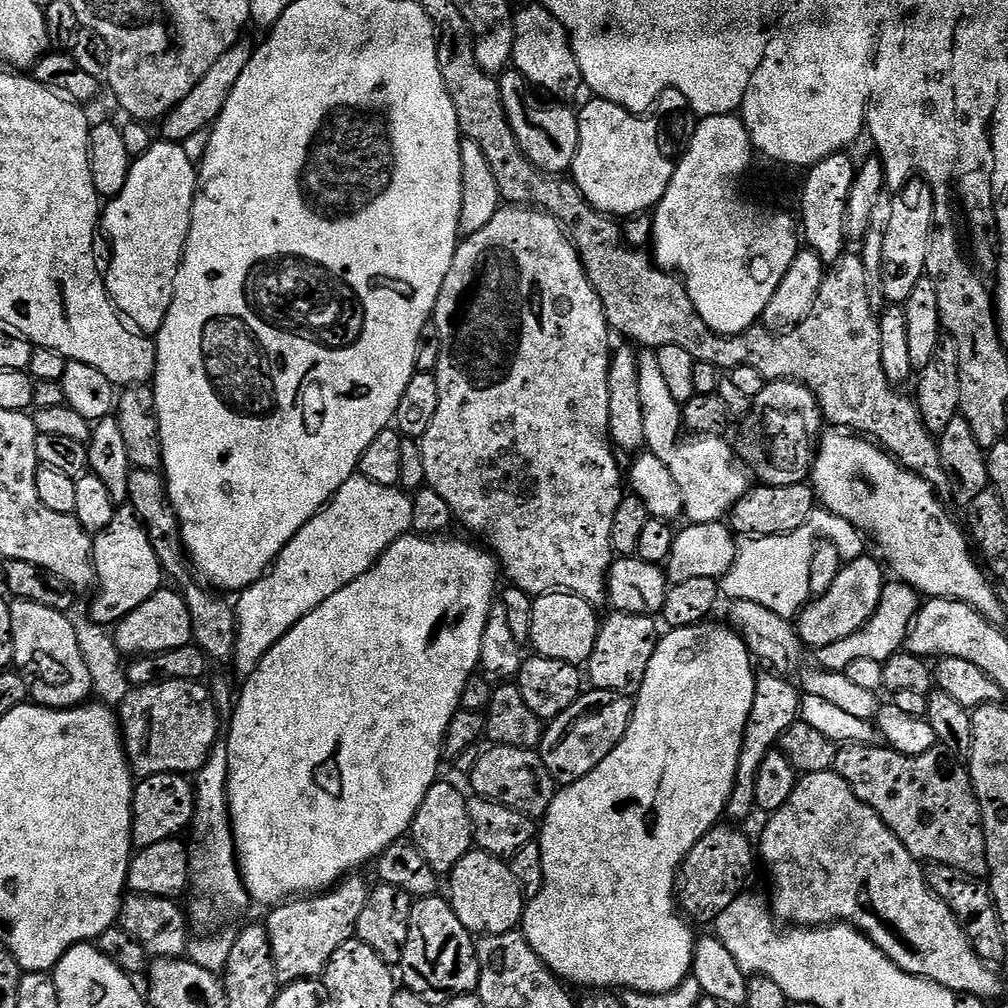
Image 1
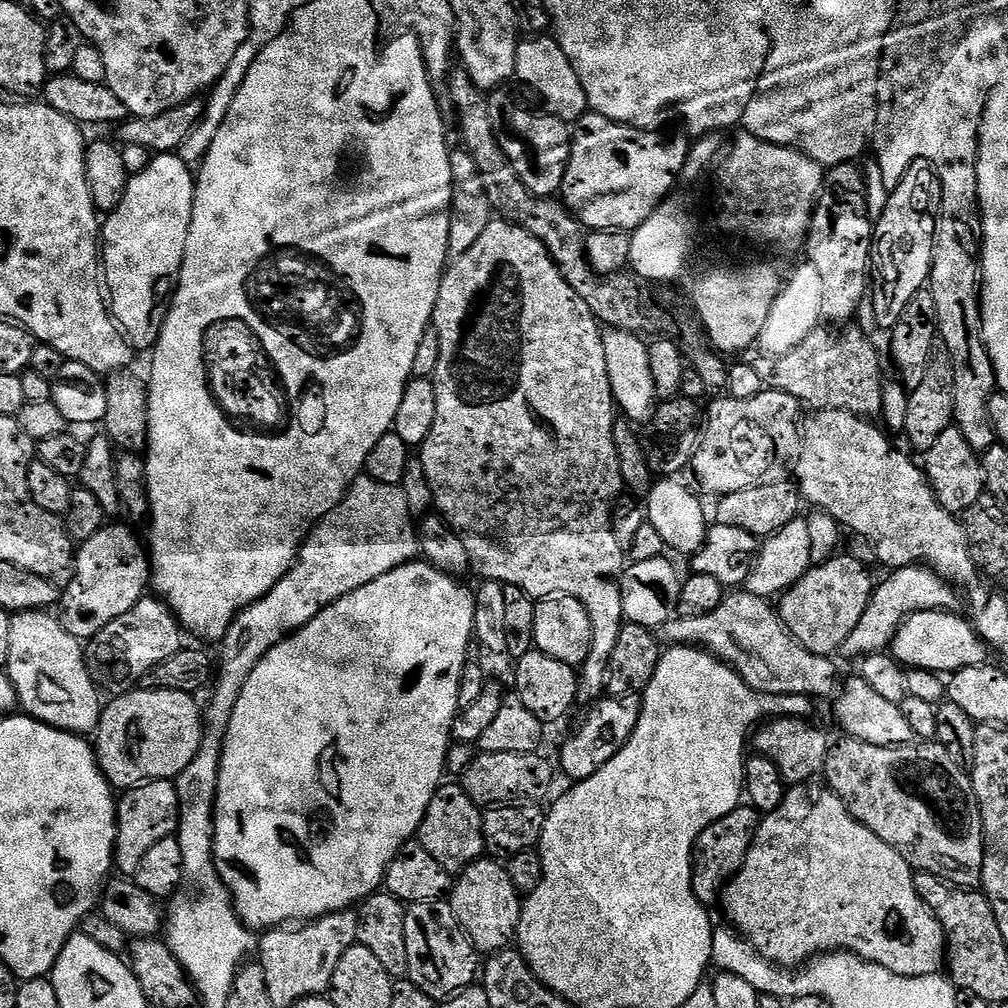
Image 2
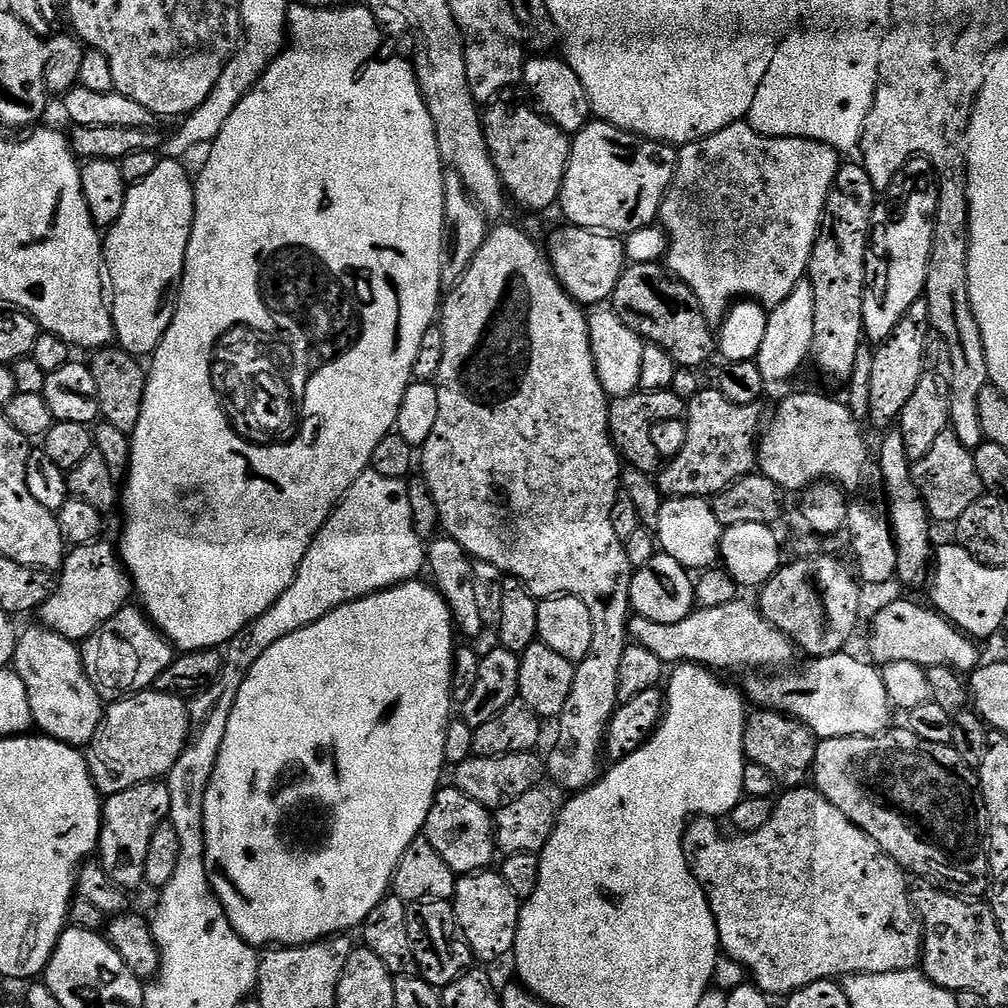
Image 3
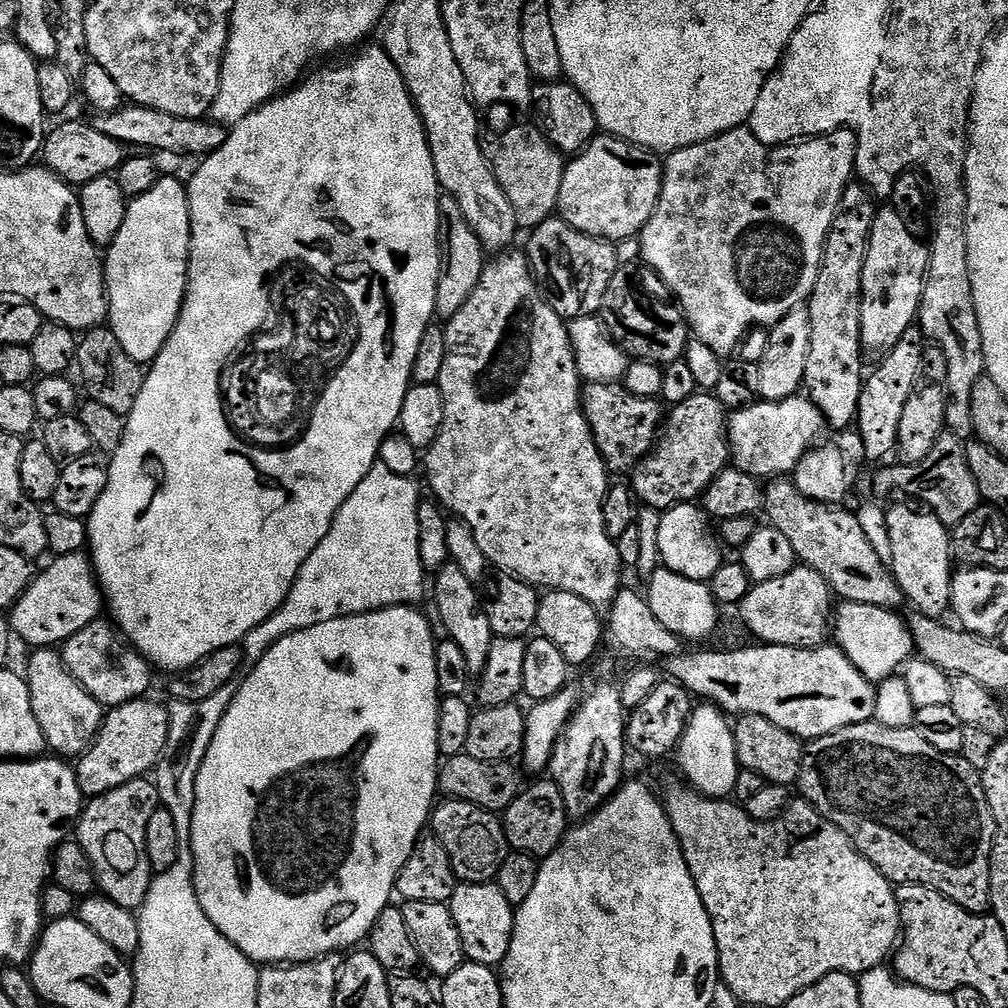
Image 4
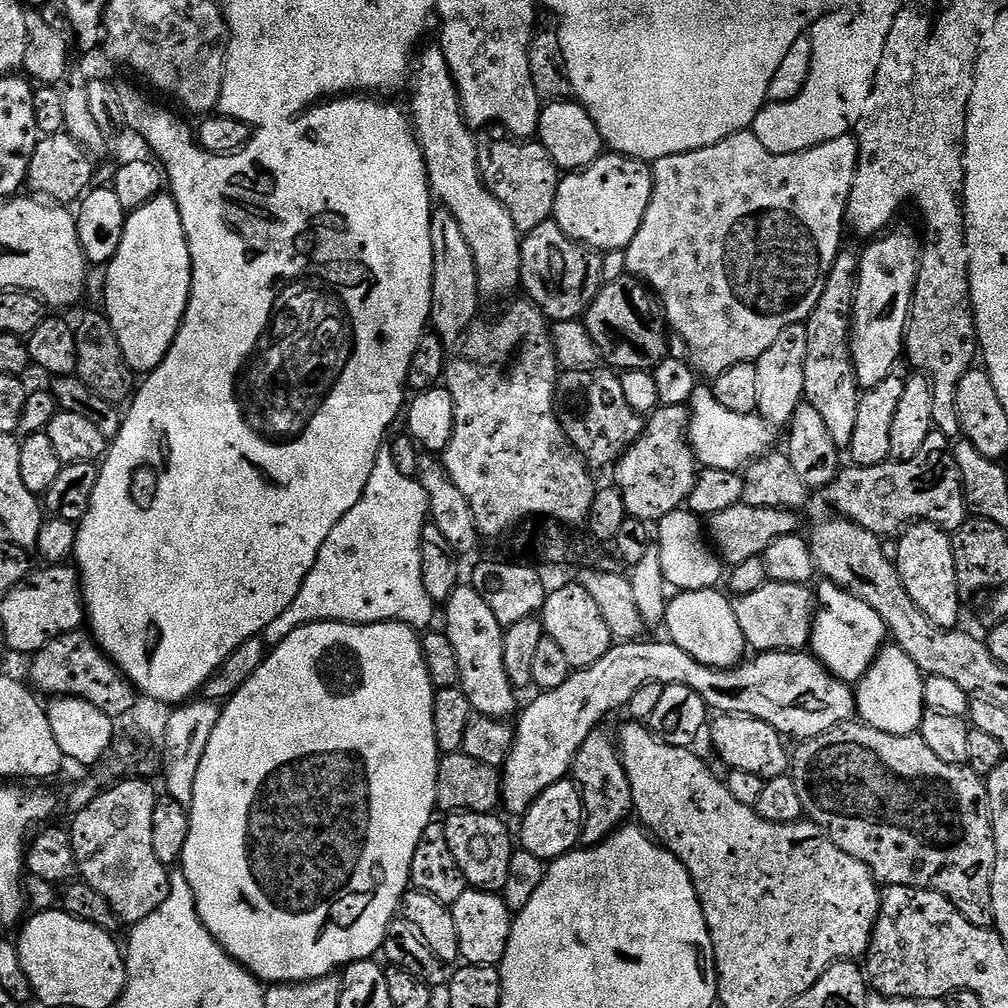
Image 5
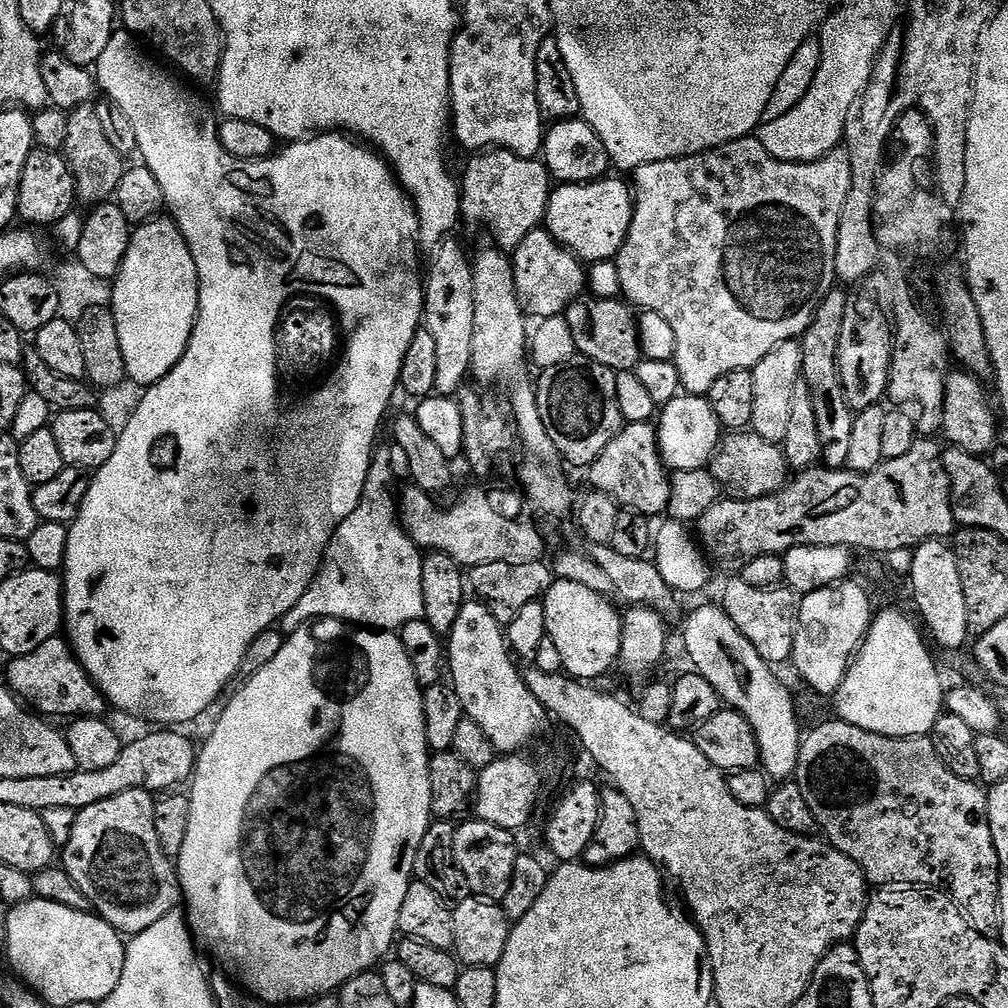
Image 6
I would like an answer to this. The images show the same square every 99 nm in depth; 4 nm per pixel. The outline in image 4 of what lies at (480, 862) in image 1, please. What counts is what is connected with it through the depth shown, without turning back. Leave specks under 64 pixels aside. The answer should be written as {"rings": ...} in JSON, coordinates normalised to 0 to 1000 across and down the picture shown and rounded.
{"rings":[[[490,875],[482,877],[453,876],[446,894],[450,919],[458,931],[460,947],[469,956],[481,956],[487,960],[499,957],[506,942],[508,924],[512,914],[512,901],[502,895],[502,887]]]}

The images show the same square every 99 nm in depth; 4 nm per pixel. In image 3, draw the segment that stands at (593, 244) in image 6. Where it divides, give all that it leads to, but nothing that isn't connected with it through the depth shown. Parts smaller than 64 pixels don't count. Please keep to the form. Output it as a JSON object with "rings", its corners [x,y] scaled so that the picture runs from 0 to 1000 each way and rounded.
{"rings":[[[585,121],[577,130],[570,132],[570,134],[566,136],[565,142],[567,152],[563,158],[562,177],[558,181],[558,188],[556,189],[556,197],[554,199],[554,206],[560,209],[560,214],[563,217],[561,219],[563,219],[564,223],[572,226],[586,226],[588,230],[597,230],[600,232],[622,232],[634,226],[642,226],[652,221],[655,212],[655,201],[659,199],[659,193],[665,185],[667,174],[671,168],[673,151],[670,146],[654,142],[650,139],[640,139],[630,135],[628,131],[619,131],[616,127],[610,127],[609,124],[598,121]]]}

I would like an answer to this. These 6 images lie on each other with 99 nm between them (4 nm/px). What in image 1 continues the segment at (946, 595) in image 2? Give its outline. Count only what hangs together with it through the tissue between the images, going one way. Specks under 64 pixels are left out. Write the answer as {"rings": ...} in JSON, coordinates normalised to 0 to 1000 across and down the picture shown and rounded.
{"rings":[[[878,578],[875,593],[867,609],[843,633],[837,633],[835,637],[827,637],[818,643],[809,644],[808,651],[813,658],[811,660],[816,666],[840,668],[843,657],[852,657],[855,653],[864,653],[866,657],[876,660],[891,646],[895,637],[900,636],[905,617],[915,602],[915,595],[902,579],[888,578]]]}

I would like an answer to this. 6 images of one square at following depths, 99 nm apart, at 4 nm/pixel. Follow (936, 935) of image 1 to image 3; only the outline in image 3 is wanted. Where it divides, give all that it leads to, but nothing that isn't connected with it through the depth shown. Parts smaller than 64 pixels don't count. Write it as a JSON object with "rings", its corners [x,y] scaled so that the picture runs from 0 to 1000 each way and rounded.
{"rings":[[[809,781],[784,782],[777,789],[774,798],[772,794],[767,801],[764,815],[760,815],[748,825],[717,829],[713,819],[710,818],[713,816],[706,812],[688,813],[679,823],[681,855],[702,892],[702,898],[714,928],[714,939],[717,947],[723,948],[728,954],[735,956],[739,965],[744,969],[745,975],[766,990],[769,988],[781,990],[793,980],[799,980],[813,972],[854,968],[860,964],[879,966],[880,964],[906,963],[915,952],[917,927],[909,908],[909,902],[905,900],[902,870],[897,862],[893,861],[873,842],[871,835],[867,835],[867,831],[863,831],[851,819],[847,819],[847,815],[843,815],[843,812],[839,812],[839,808],[835,808],[835,804],[831,804],[831,800],[823,797],[814,786],[810,785]]]}

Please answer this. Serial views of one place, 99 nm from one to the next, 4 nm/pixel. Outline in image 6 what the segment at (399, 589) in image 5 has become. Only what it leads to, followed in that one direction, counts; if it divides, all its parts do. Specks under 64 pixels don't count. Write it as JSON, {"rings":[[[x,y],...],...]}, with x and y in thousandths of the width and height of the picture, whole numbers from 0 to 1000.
{"rings":[[[384,443],[372,445],[361,493],[351,510],[335,522],[327,542],[321,548],[317,568],[308,577],[304,589],[283,609],[283,628],[295,627],[303,619],[324,613],[370,625],[395,625],[403,617],[420,615],[418,545],[395,519],[395,496],[389,492],[391,473]]]}

